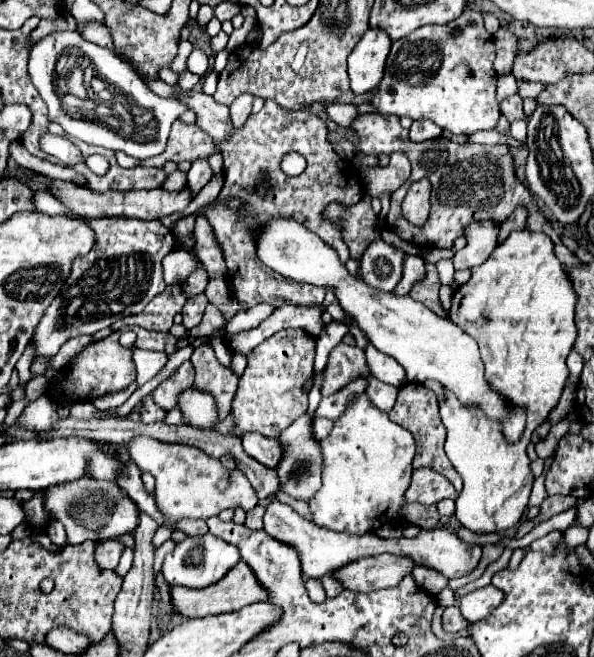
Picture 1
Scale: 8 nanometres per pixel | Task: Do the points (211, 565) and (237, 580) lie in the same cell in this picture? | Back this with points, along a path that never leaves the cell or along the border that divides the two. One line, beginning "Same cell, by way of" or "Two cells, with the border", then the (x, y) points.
Two cells, with the border (178, 586), (203, 589), (207, 586), (215, 585), (215, 582), (219, 582), (221, 578), (226, 577), (234, 569), (235, 564), (242, 559)

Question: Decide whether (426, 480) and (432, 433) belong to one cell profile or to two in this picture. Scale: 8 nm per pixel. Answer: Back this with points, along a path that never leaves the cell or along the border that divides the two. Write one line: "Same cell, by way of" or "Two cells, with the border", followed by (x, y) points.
Two cells, with the border (414, 469), (427, 467), (436, 473), (442, 474), (453, 484), (458, 493)

